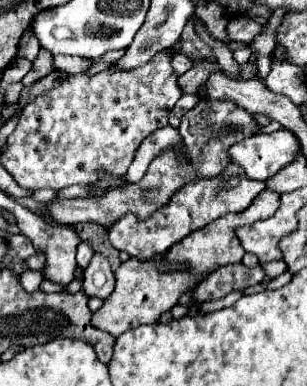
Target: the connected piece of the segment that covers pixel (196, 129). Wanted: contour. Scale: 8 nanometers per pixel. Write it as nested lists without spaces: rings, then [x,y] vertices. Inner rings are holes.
[[[199,102],[195,110],[187,112],[179,134],[183,138],[183,154],[179,150],[167,150],[161,156],[157,156],[143,180],[137,184],[129,184],[119,190],[111,190],[109,194],[101,198],[73,198],[63,202],[49,202],[47,212],[59,220],[61,224],[79,224],[79,222],[95,222],[101,228],[109,230],[121,216],[135,214],[139,220],[147,220],[157,208],[165,206],[169,198],[187,182],[191,182],[199,174],[201,178],[215,178],[223,172],[223,166],[229,164],[227,150],[229,146],[241,142],[243,138],[251,136],[257,130],[257,124],[253,122],[251,114],[247,110],[241,110],[233,102]]]

